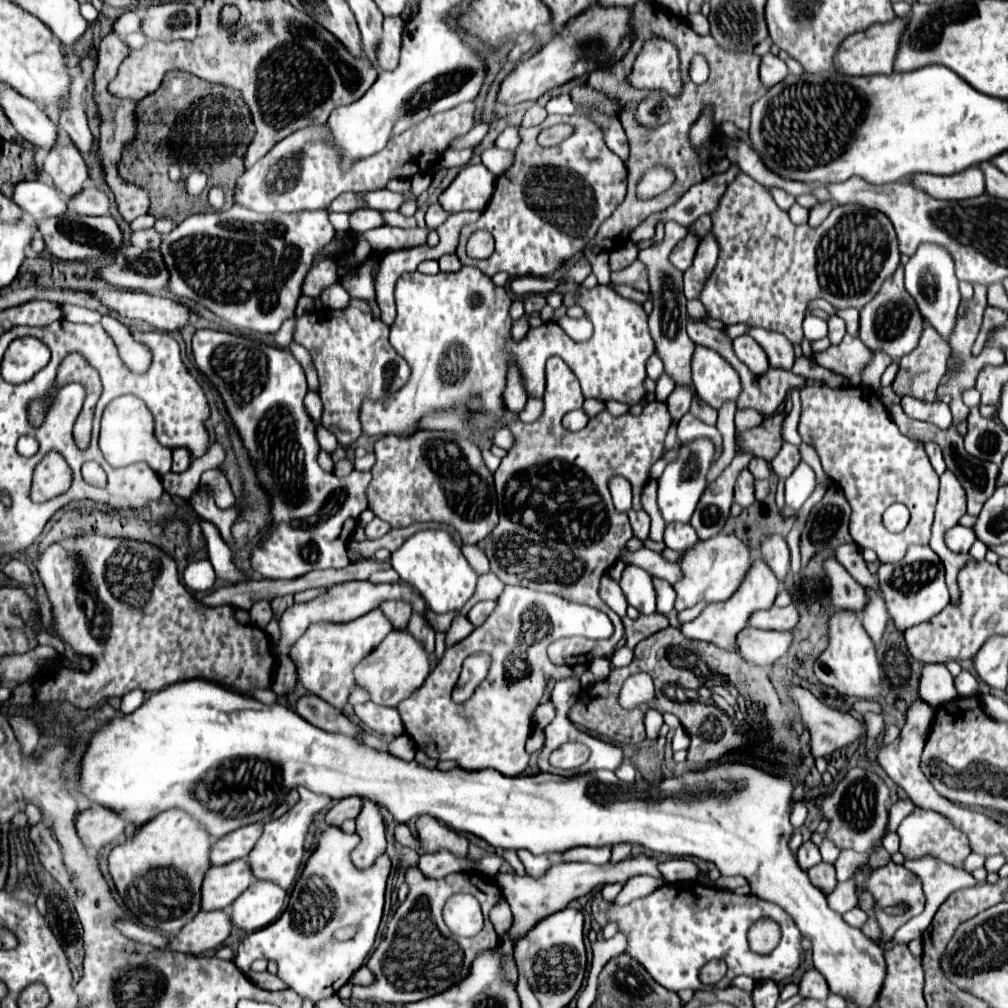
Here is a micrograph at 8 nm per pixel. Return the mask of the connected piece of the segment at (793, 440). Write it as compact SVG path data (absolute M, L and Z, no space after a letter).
M791 390L792 409L787 418L783 420L783 430L781 430L781 438L783 442L789 442L789 444L801 444L801 436L798 432L798 423L801 414L801 402L799 396L799 390Z

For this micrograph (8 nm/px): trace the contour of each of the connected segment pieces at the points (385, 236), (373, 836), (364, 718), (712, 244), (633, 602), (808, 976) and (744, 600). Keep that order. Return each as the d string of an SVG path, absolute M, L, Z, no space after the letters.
M379 226L379 228L373 228L373 230L365 232L363 236L371 242L373 252L381 254L381 252L387 252L387 250L391 250L391 248L407 248L407 246L425 244L427 234L429 234L431 230L433 230L433 228L421 228L419 226L412 229Z
M365 800L363 812L357 816L357 834L361 836L361 844L353 852L353 862L357 868L369 868L387 848L383 816L377 804Z
M365 704L365 706L361 706L361 710L357 708L357 716L359 716L359 720L367 728L375 730L377 734L401 736L405 732L397 708L385 708L385 706L377 706L377 704Z
M707 234L697 248L693 264L685 270L685 296L689 300L693 300L701 294L707 278L711 276L711 272L715 268L717 254L719 254L717 240L713 238L713 234Z
M627 566L621 574L619 586L629 606L637 608L641 614L655 612L655 590L653 590L651 576L645 570L637 566Z
M807 970L805 976L801 978L801 984L799 984L799 994L803 998L815 998L815 1000L827 1000L829 996L829 986L827 986L827 980L815 970Z
M755 554L755 560L751 564L751 568L747 570L743 582L739 584L739 588L735 590L735 594L725 600L725 602L715 602L709 604L693 622L685 622L681 624L681 632L687 638L693 640L705 640L705 642L713 642L717 646L723 646L727 650L735 650L735 636L739 630L743 630L747 626L749 614L753 614L753 610L763 610L763 608L771 608L775 602L775 596L779 592L779 580L773 574L773 570L761 560L759 554Z

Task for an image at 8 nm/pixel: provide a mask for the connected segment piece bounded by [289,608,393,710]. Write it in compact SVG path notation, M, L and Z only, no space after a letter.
M375 608L351 622L317 622L311 624L307 628L307 632L295 642L295 646L291 648L289 656L291 660L297 664L297 674L299 674L299 682L313 694L317 694L319 698L323 698L325 702L329 702L331 706L345 710L347 698L351 688L355 686L353 682L353 666L357 662L361 662L361 658L365 658L371 650L375 650L379 646L379 642L383 642L383 638L391 632L391 622L385 618L385 614Z

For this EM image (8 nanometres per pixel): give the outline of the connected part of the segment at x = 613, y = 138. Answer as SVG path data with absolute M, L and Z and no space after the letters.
M599 116L599 122L605 126L605 132L607 132L605 142L607 142L607 146L609 146L617 156L621 156L623 162L627 162L627 160L629 160L629 142L627 142L627 136L625 136L625 130L623 130L621 122L619 122L617 118L605 120L603 116Z

